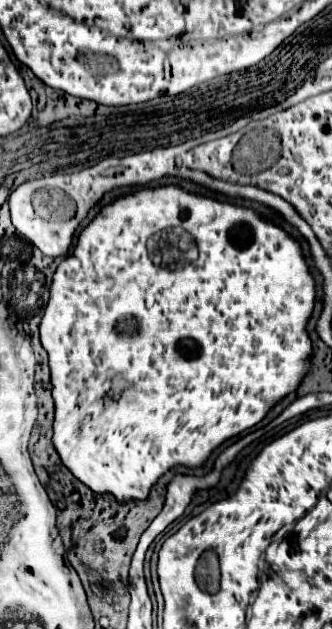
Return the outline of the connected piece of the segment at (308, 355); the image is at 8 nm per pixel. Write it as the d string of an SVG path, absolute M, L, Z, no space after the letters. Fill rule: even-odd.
M176 185L140 189L104 205L96 213L96 217L80 231L76 247L56 267L56 273L50 283L50 299L40 321L40 339L42 347L48 353L52 397L56 405L52 443L62 463L78 481L90 487L90 491L98 495L114 495L118 503L144 501L150 495L152 487L158 483L158 479L170 471L176 471L178 467L203 467L224 441L258 425L270 413L270 409L274 409L286 395L296 391L302 379L308 375L308 371L312 369L314 349L306 325L312 317L314 305L316 283L310 275L300 243L252 207L224 203L200 193L186 191ZM170 227L186 229L198 249L198 259L186 263L180 269L158 267L148 255L148 239L154 233Z

